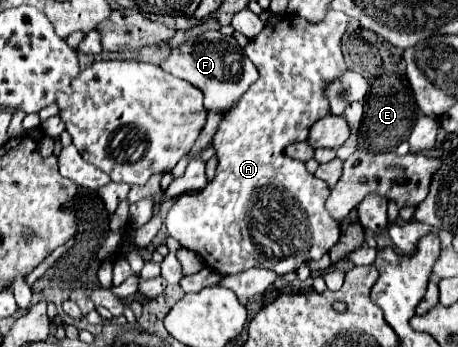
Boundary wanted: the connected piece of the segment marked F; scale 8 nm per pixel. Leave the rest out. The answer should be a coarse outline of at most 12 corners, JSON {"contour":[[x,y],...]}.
{"contour":[[208,30],[160,66],[228,112],[258,80],[236,38]]}

